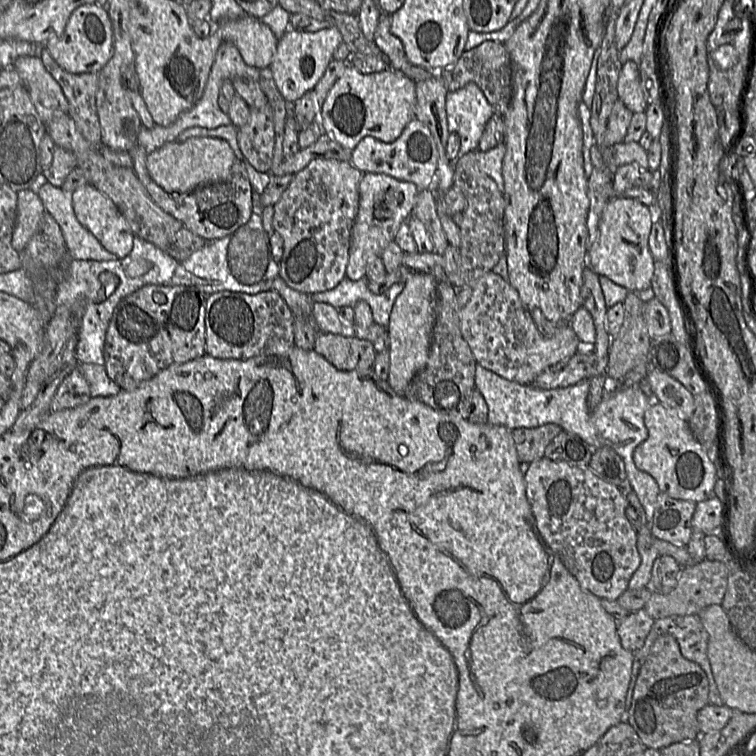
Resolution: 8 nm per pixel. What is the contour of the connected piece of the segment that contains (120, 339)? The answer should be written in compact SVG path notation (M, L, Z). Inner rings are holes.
M150 284L122 299L113 312L105 336L103 357L109 379L121 390L132 391L173 364L205 356L205 310L208 296L193 286Z

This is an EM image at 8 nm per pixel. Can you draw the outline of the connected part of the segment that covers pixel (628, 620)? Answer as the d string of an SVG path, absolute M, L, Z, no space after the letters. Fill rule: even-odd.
M641 608L629 613L621 621L617 621L617 634L624 649L631 652L639 650L651 630L654 619Z

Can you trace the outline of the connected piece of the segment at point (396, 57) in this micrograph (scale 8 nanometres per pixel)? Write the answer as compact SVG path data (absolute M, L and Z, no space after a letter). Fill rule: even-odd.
M383 13L379 18L374 42L383 52L384 57L389 64L389 68L400 70L400 67L410 62L405 55L401 39L391 32L390 26L391 15Z

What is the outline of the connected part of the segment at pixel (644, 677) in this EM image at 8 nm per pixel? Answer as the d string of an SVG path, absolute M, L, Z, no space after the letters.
M660 635L652 644L634 686L625 720L646 748L662 749L672 743L698 739L697 713L709 704L709 683L703 669L684 658L676 639Z

